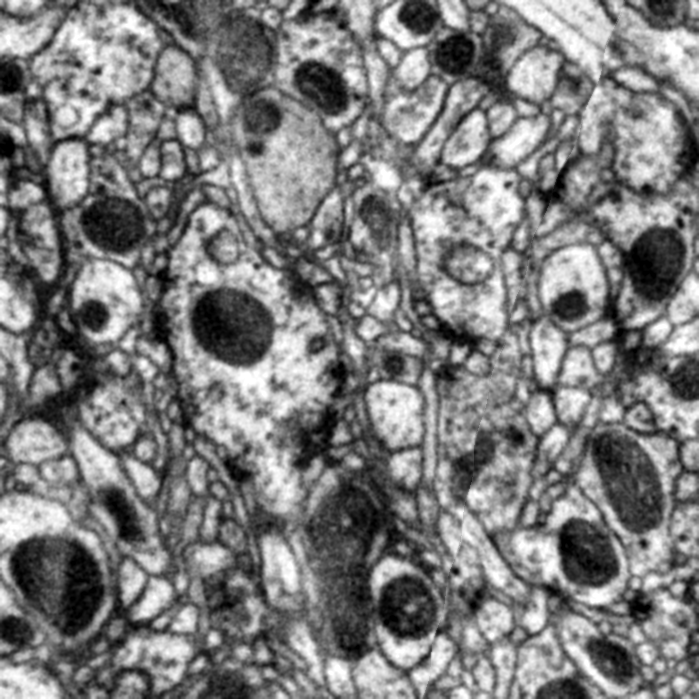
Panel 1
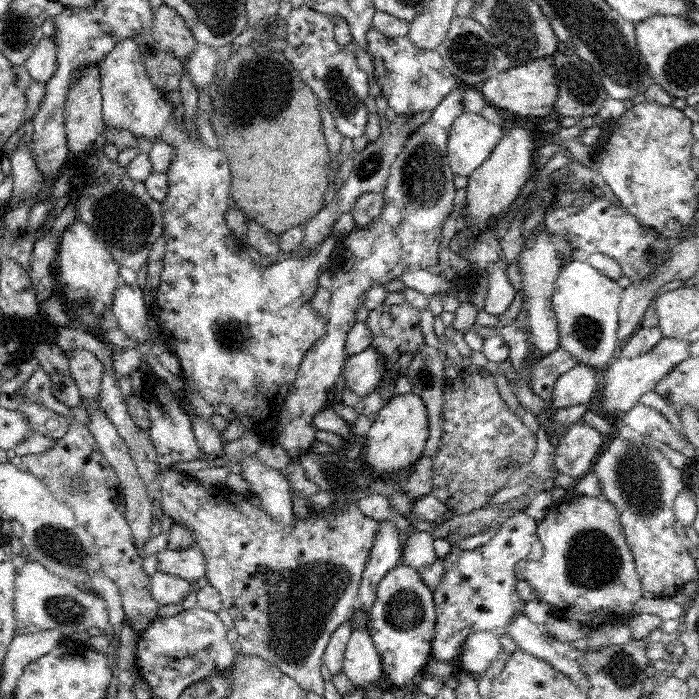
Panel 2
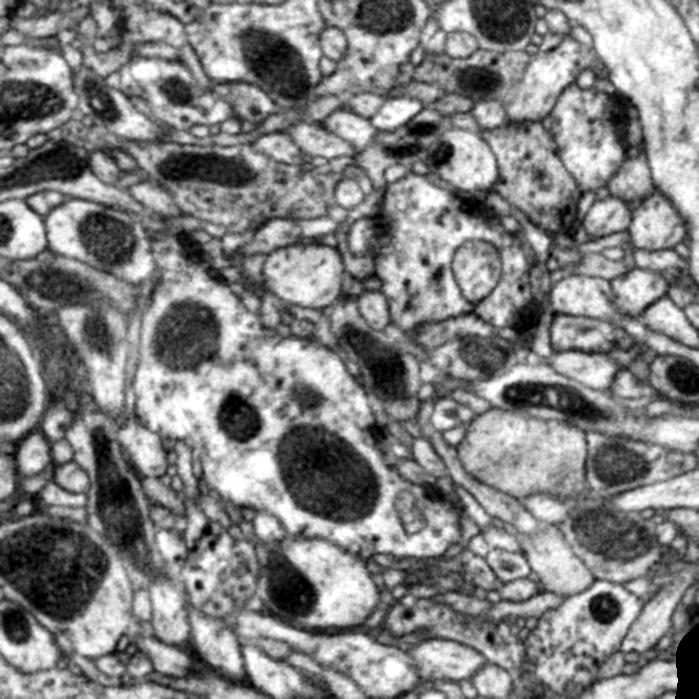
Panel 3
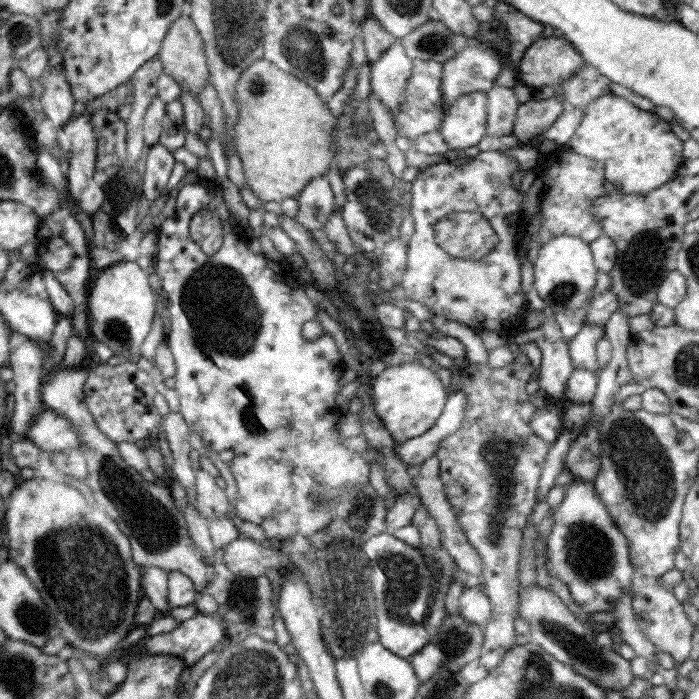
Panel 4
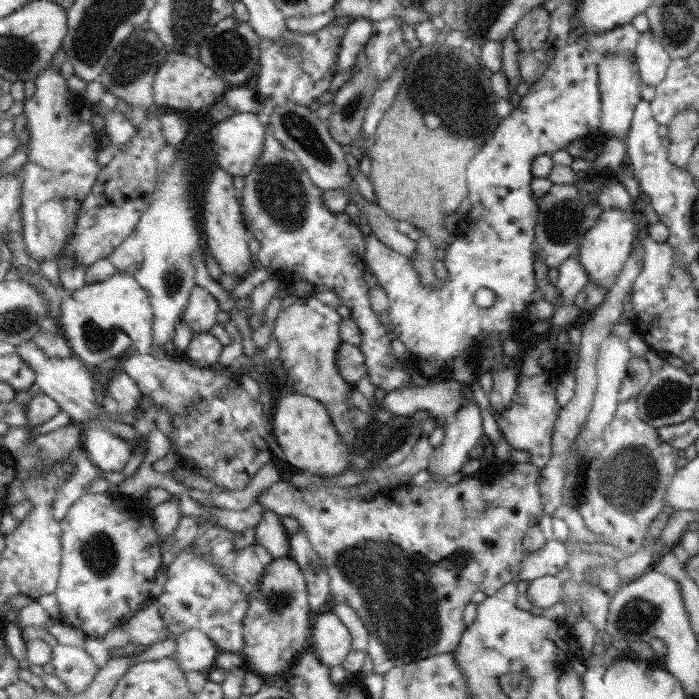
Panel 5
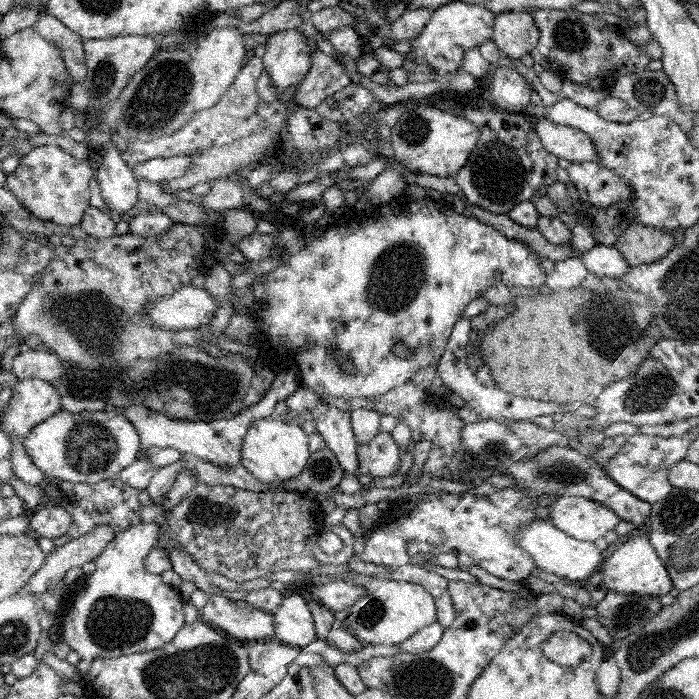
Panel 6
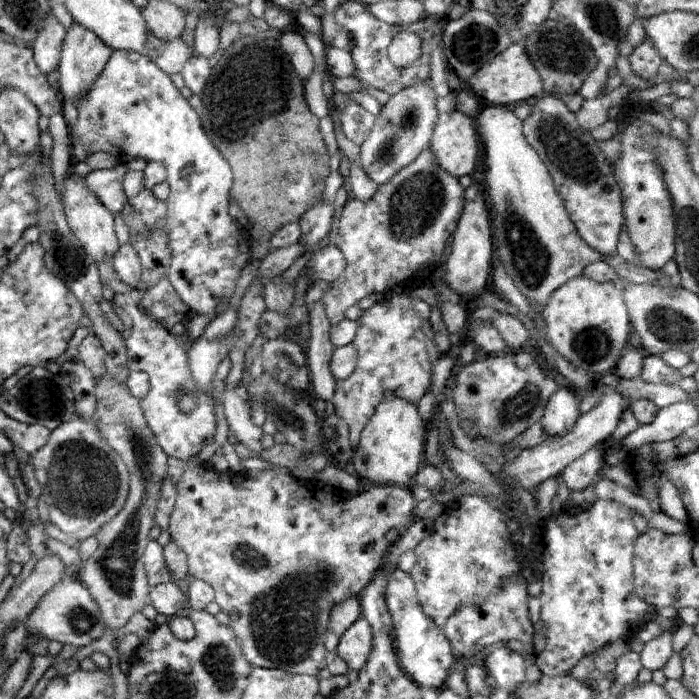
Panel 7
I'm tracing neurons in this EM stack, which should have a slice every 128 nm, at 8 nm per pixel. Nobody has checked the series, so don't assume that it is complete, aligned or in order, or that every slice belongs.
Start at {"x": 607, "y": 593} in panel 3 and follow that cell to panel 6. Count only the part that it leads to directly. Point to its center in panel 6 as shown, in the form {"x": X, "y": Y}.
{"x": 673, "y": 185}

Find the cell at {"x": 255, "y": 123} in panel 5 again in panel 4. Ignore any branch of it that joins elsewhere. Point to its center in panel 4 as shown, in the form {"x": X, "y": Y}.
{"x": 465, "y": 126}

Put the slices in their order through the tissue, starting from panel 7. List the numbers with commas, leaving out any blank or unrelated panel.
7, 5, 2, 6, 1, 4, 3

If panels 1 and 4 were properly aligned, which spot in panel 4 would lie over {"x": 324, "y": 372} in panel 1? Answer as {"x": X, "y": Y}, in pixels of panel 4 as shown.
{"x": 320, "y": 362}

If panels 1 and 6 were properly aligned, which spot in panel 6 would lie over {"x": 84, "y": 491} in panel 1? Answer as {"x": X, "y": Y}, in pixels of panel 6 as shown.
{"x": 232, "y": 126}

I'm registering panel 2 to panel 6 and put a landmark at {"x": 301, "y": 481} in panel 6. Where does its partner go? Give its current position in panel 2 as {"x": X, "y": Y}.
{"x": 430, "y": 394}

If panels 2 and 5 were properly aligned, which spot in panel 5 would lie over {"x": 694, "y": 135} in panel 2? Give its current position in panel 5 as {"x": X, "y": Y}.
{"x": 13, "y": 125}

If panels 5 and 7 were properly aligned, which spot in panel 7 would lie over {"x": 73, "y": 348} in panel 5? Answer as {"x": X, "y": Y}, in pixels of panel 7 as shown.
{"x": 615, "y": 354}

